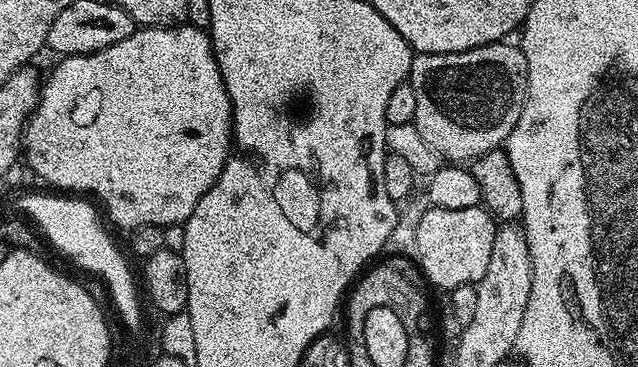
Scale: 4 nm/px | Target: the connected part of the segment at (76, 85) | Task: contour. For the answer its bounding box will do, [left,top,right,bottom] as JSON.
[21,23,233,231]

